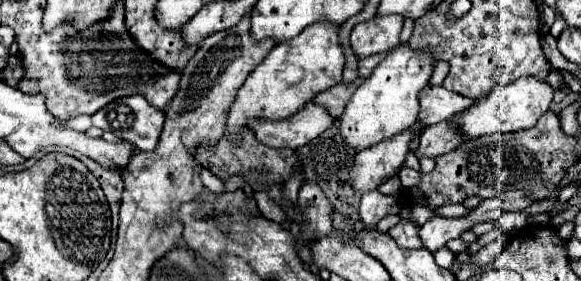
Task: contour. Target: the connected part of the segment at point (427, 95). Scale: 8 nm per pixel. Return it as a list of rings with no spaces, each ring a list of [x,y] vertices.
[[[433,84],[423,88],[423,92],[419,94],[419,102],[421,102],[419,118],[427,126],[443,122],[443,120],[451,118],[453,114],[467,110],[473,104],[471,98],[461,96],[457,92],[451,92],[443,86],[433,86]]]

